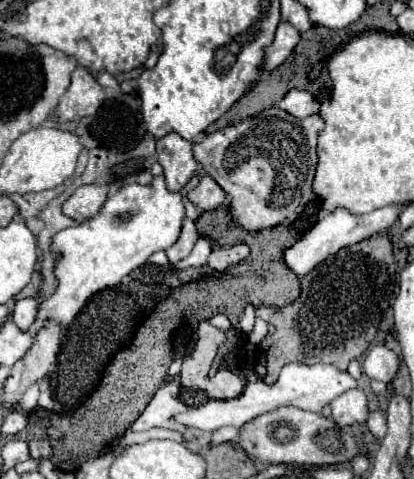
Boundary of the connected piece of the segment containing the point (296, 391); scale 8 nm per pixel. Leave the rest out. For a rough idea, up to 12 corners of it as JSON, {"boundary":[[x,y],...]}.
{"boundary":[[290,362],[274,386],[176,414],[196,430],[244,426],[280,406],[322,412],[356,380],[332,364]]}

